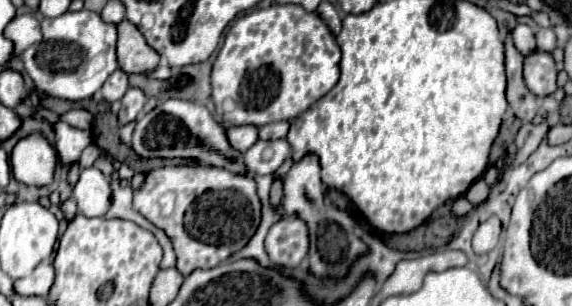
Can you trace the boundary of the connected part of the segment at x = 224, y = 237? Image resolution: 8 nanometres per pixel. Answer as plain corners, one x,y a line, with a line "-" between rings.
179,165
149,171
145,185
133,195
133,209
167,233
177,253
177,269
185,277
195,269
217,267
229,259
249,243
261,223
261,203
253,177
239,177
227,169
209,165

